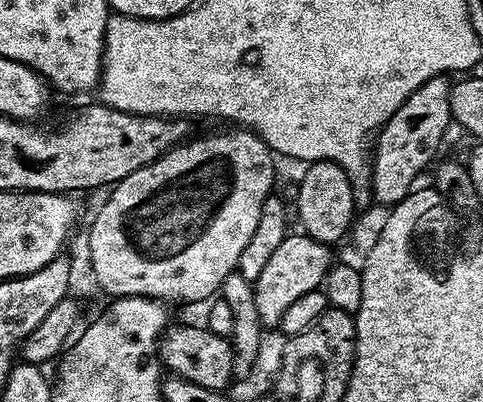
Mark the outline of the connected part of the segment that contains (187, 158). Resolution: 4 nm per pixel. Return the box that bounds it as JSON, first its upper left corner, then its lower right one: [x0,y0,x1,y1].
[88,126,276,300]

